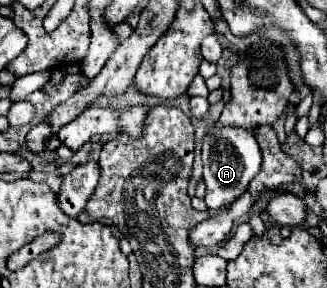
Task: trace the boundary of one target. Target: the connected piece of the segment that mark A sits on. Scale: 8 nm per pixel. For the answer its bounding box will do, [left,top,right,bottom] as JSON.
[202,125,262,211]

